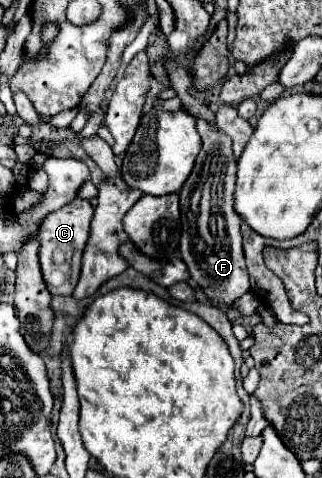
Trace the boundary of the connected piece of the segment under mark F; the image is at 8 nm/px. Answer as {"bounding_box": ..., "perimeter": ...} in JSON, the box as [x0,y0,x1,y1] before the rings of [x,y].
{"bounding_box":[180,119,250,305],"perimeter":[[[198,119],[198,133],[202,137],[202,149],[192,169],[192,175],[180,189],[182,211],[182,237],[180,253],[192,279],[206,291],[212,301],[232,305],[240,295],[250,289],[248,271],[242,253],[240,219],[234,211],[234,183],[236,161],[232,155],[232,139],[218,131],[216,125]]]}

